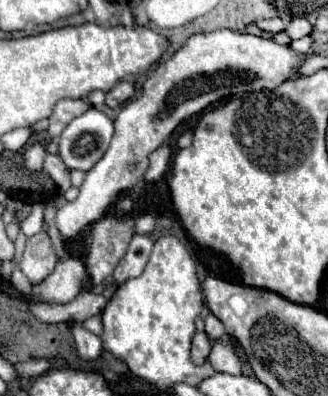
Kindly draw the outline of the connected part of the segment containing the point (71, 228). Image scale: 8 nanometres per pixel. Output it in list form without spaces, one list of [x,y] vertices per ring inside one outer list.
[[[214,30],[214,32],[200,32],[192,34],[180,50],[176,50],[170,58],[164,62],[158,62],[154,70],[150,70],[146,82],[142,84],[142,92],[138,94],[136,100],[128,100],[120,114],[114,120],[114,138],[110,142],[110,148],[106,154],[100,158],[100,162],[86,174],[80,194],[74,202],[66,204],[64,208],[58,210],[56,214],[56,226],[62,234],[62,238],[74,238],[78,232],[88,228],[92,222],[104,216],[104,212],[118,200],[122,192],[132,192],[132,196],[138,196],[140,190],[144,188],[144,172],[148,168],[148,154],[156,150],[160,144],[164,144],[174,128],[186,120],[192,114],[198,114],[206,110],[210,104],[220,102],[232,94],[242,94],[242,92],[256,92],[256,90],[272,90],[280,82],[294,78],[294,70],[300,66],[302,58],[292,52],[288,46],[274,44],[272,40],[250,36],[250,34],[240,34],[234,30]]]

